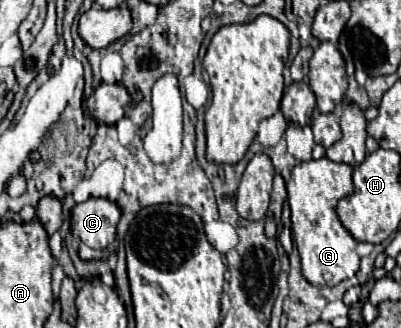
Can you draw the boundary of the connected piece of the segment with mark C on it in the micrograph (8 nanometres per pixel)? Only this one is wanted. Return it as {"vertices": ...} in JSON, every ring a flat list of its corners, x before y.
{"vertices":[[89,198,71,210,71,234,79,242,81,260,105,260,109,258,109,244,115,240,115,228,121,218,121,210,107,198]]}

